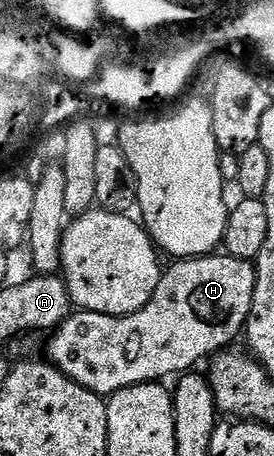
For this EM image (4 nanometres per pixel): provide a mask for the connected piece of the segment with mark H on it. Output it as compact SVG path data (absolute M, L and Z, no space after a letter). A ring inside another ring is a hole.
M226 252L207 254L204 258L175 260L164 269L159 277L157 292L141 308L125 317L98 314L79 310L66 318L50 335L46 357L72 382L92 390L94 394L110 396L126 386L142 382L167 380L170 374L182 375L190 371L202 358L218 355L235 337L244 333L247 317L253 304L255 287L255 262L232 258Z

